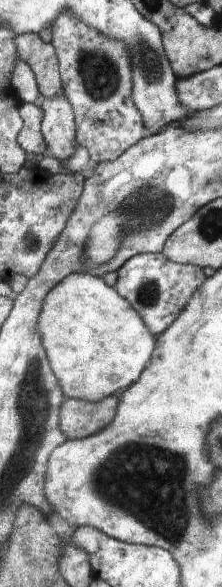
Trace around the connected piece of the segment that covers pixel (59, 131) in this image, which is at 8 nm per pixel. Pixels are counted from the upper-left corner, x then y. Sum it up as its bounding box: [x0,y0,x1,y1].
[38,97,76,161]

